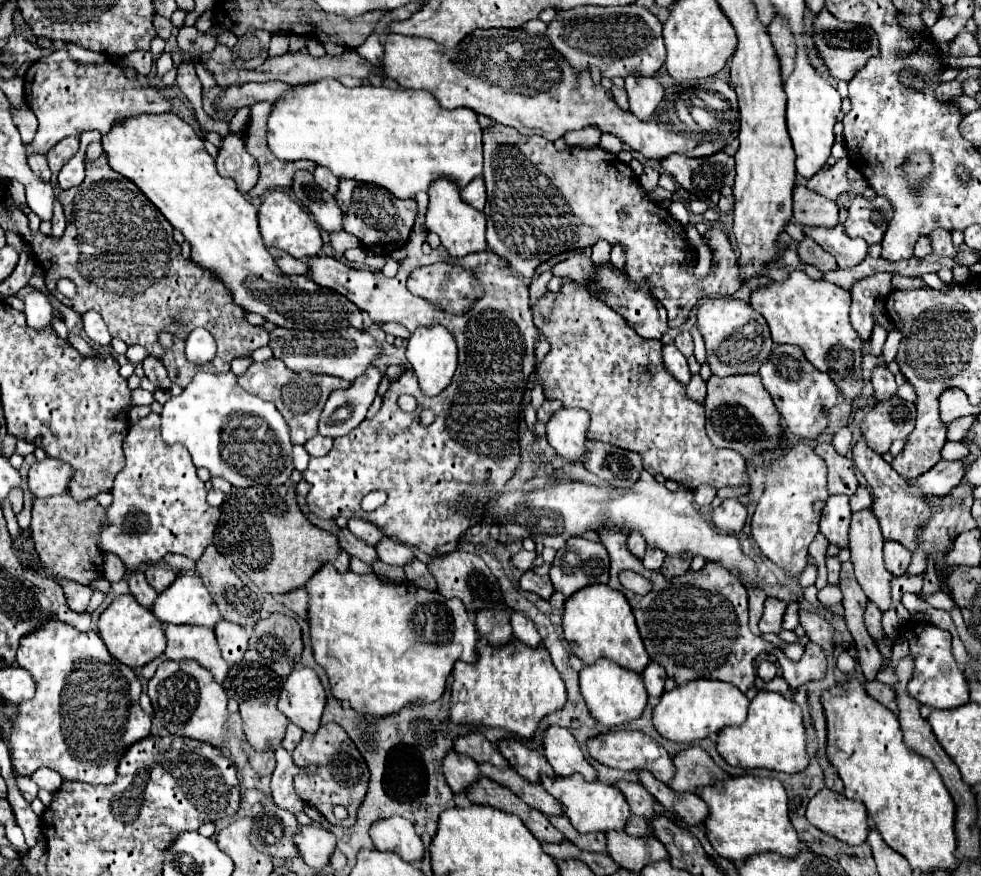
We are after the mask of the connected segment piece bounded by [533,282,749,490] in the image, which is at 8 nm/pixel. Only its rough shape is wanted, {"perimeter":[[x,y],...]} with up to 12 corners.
{"perimeter":[[603,300],[533,308],[549,400],[685,488],[749,484],[703,404]]}

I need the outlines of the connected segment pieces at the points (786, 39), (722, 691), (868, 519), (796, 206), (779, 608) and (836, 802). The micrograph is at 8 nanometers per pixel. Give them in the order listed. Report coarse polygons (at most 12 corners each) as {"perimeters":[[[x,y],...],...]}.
{"perimeters":[[[781,16],[769,24],[769,36],[781,60],[783,80],[795,64],[795,40]],[[701,678],[663,692],[653,726],[689,744],[745,722],[749,698]],[[871,508],[853,512],[851,562],[865,596],[891,606],[891,574]],[[797,186],[793,222],[837,226],[839,208],[825,196]],[[777,598],[765,600],[759,630],[763,634],[781,630],[787,604]],[[829,788],[807,820],[849,846],[867,840],[865,806]]]}

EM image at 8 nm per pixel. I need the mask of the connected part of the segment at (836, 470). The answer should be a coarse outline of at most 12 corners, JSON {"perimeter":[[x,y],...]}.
{"perimeter":[[829,442],[815,454],[827,462],[829,494],[851,496],[859,486],[855,464]]}

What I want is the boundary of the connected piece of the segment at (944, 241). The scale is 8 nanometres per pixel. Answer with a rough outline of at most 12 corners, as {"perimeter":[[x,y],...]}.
{"perimeter":[[937,228],[931,232],[933,252],[955,256],[951,232]]}

